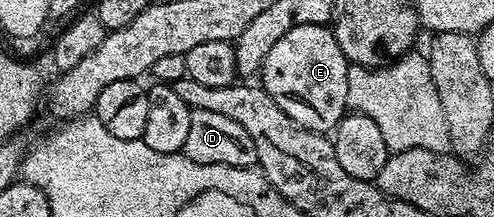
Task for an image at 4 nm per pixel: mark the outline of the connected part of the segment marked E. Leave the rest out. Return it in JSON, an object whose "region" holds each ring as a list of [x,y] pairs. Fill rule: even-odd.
{"region":[[[295,24],[286,30],[284,34],[272,46],[266,54],[258,73],[259,83],[298,122],[302,127],[312,132],[331,133],[336,123],[346,115],[348,103],[348,70],[350,61],[346,54],[342,54],[342,46],[334,38],[331,27],[323,24]]]}

